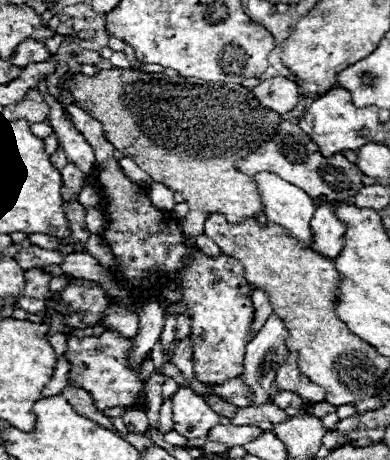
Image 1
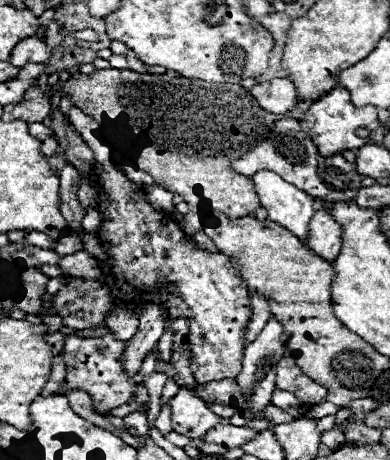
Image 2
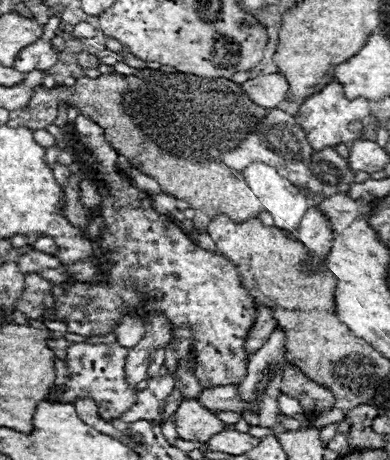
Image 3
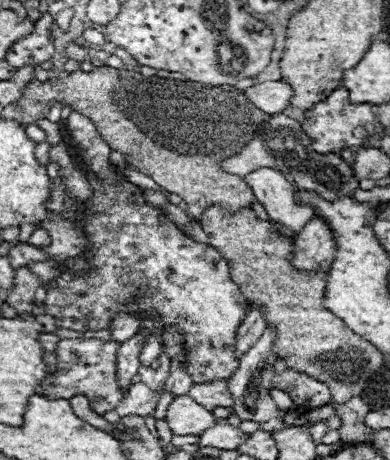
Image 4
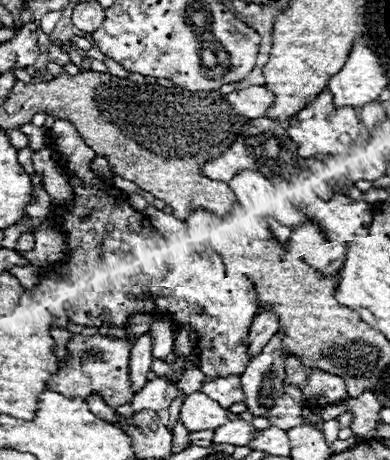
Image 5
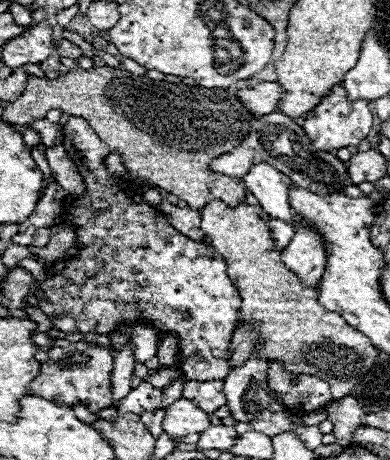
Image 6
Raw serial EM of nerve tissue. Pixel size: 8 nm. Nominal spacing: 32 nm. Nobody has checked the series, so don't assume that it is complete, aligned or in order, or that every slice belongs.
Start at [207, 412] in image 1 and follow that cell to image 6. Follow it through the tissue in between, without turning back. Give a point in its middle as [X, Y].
[182, 418]

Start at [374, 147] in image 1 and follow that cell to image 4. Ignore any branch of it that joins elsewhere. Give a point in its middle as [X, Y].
[371, 163]

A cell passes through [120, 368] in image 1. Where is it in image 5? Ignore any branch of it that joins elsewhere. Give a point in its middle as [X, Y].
[98, 364]

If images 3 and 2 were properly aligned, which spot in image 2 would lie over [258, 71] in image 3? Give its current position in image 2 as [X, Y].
[264, 77]

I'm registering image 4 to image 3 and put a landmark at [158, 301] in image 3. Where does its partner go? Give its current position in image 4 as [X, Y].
[152, 295]

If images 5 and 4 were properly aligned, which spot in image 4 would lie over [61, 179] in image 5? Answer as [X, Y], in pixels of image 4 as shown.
[76, 174]

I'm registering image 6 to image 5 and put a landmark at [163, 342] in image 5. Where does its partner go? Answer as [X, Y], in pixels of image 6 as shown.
[148, 347]

